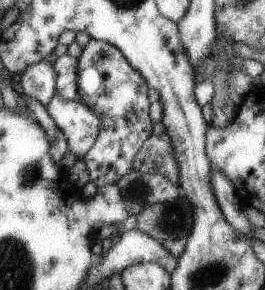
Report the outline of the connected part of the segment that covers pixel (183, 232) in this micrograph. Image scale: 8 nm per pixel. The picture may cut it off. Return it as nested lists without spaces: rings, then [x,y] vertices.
[[[181,194],[178,200],[146,206],[136,215],[136,230],[164,242],[168,239],[187,238],[194,224],[194,206]]]

